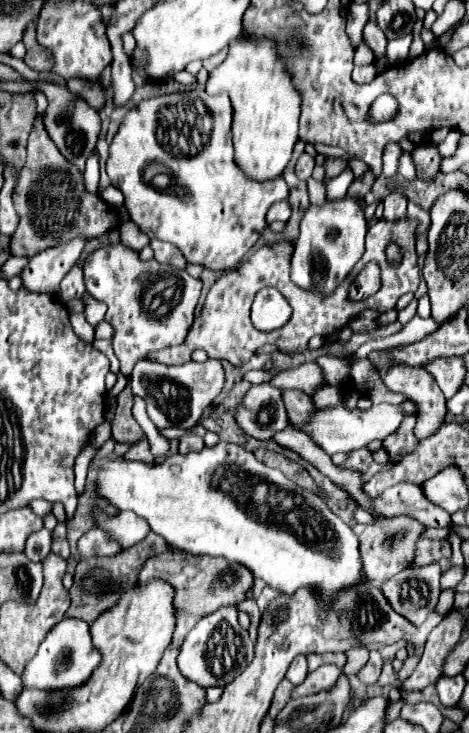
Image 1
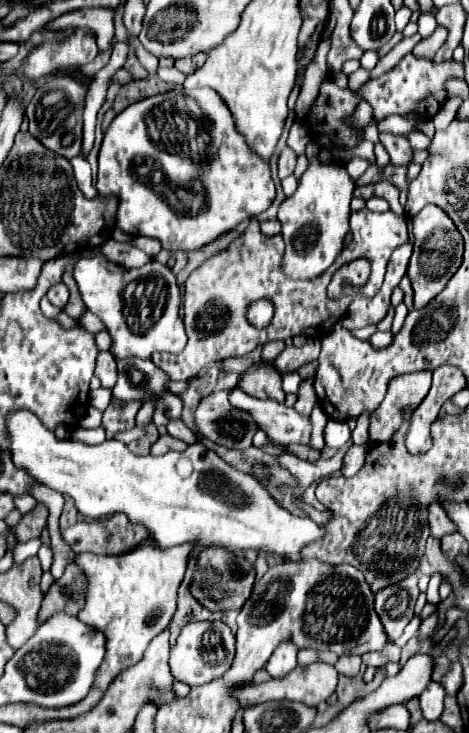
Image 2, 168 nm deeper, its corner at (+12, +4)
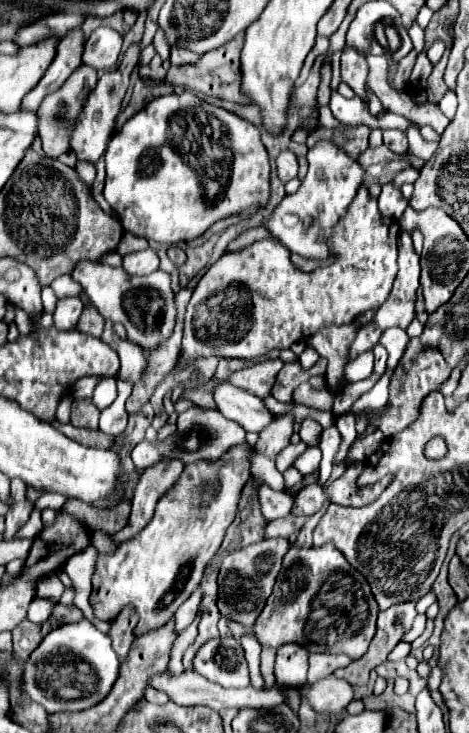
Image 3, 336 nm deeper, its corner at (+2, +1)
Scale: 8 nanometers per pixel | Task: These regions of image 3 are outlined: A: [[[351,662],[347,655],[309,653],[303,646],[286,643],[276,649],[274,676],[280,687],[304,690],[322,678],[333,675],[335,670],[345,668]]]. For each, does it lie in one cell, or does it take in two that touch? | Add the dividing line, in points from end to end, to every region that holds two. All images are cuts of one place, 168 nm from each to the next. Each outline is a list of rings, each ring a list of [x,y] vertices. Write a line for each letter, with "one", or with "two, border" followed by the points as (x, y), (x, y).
A: two, border (309, 653), (306, 673), (306, 683), (308, 685)

